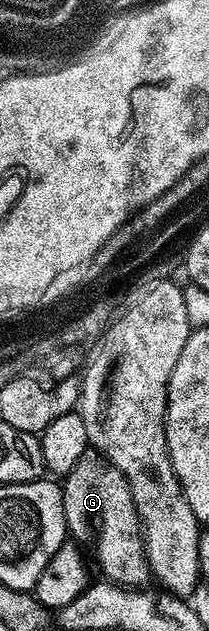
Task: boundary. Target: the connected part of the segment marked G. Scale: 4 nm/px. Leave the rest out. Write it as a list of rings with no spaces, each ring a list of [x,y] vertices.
[[[88,449],[64,476],[61,488],[66,530],[79,544],[94,543],[98,567],[106,574],[103,576],[122,587],[145,588],[152,576],[146,564],[136,505],[124,473],[97,451]]]

